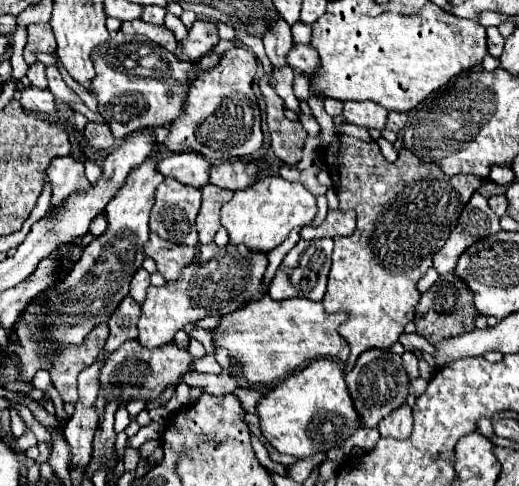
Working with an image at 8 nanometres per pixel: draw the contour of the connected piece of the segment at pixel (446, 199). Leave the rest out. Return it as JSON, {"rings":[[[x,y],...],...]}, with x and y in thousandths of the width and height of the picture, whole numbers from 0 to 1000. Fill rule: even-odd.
{"rings":[[[649,278],[642,294],[622,307],[622,327],[642,368],[642,389],[657,418],[653,426],[680,430],[688,438],[684,479],[645,492],[642,549],[626,611],[618,615],[630,644],[669,644],[669,660],[653,669],[653,689],[661,689],[676,714],[661,759],[672,767],[699,722],[750,718],[757,706],[765,706],[780,669],[796,660],[796,632],[811,611],[800,586],[823,562],[834,541],[834,525],[854,508],[865,479],[877,471],[881,451],[908,401],[927,393],[931,368],[919,360],[857,360],[842,335],[819,335],[788,307],[773,307],[773,327],[746,335],[726,294],[699,294],[676,278]]]}

